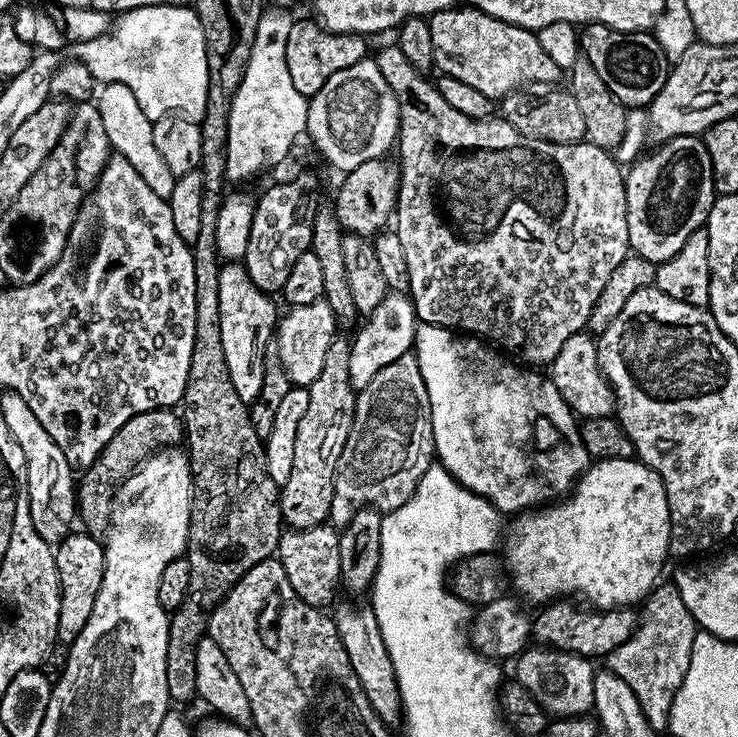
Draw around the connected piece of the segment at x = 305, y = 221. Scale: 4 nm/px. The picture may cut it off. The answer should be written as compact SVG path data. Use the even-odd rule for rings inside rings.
M304 172L285 184L274 185L261 200L255 201L256 213L250 226L250 242L242 263L254 286L266 293L276 294L284 289L290 266L294 266L294 262L298 262L298 258L302 258L302 254L312 247L312 191L315 188L315 178Z

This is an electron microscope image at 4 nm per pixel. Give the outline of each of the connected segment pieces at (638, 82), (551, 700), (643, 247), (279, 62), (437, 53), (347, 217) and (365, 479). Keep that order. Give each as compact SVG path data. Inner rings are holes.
M589 24L580 32L580 50L626 109L643 109L662 90L670 63L651 31L623 32L605 24Z
M529 646L515 657L515 679L544 707L544 711L556 718L583 716L593 711L594 678L597 669L586 656L576 656L573 652L560 652L547 646Z
M675 136L659 145L656 156L649 160L637 159L627 169L624 178L626 192L626 226L628 227L628 247L633 253L646 258L656 265L674 258L690 234L701 231L708 223L708 215L718 195L712 177L710 154L700 136Z
M271 5L265 7L259 19L254 45L251 46L250 61L247 62L246 74L242 84L235 92L231 102L230 118L227 124L227 160L225 177L232 183L254 176L280 163L290 152L296 138L305 133L309 99L300 94L291 81L290 70L286 65L286 43L293 29L296 18L289 8Z
M457 6L427 17L430 42L434 42L434 65L443 75L459 78L493 98L509 96L521 86L556 84L562 70L542 50L536 32L502 22L471 6Z
M381 158L364 162L343 173L340 189L336 192L334 211L341 229L354 236L375 237L393 219L396 195L400 193L400 169L397 161Z
M411 350L390 365L383 366L370 379L370 384L358 392L354 426L350 430L350 438L346 438L342 458L338 458L336 467L331 523L342 530L359 508L371 506L377 512L387 514L402 506L402 502L414 494L422 474L426 474L433 464L435 450L430 394L426 394L426 382L422 378L422 370L418 370L418 358L415 351Z

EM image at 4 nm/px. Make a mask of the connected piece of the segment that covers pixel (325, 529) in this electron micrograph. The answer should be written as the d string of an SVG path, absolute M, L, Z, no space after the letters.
M331 523L285 531L280 538L278 559L286 570L286 578L290 578L290 586L294 586L294 594L298 594L302 602L324 610L329 607L328 603L331 605L337 599L336 591L341 591L342 588L340 532Z

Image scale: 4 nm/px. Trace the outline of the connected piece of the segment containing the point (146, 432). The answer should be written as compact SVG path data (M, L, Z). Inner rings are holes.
M170 408L146 410L142 414L134 414L134 418L130 418L126 422L122 422L118 434L114 434L114 438L110 438L110 442L106 442L106 446L100 452L100 457L89 468L83 469L81 476L84 477L81 480L79 477L76 490L76 510L79 523L84 523L81 524L83 531L90 536L103 537L107 533L112 519L112 497L121 482L131 472L135 472L149 456L179 445L184 439L184 421Z

